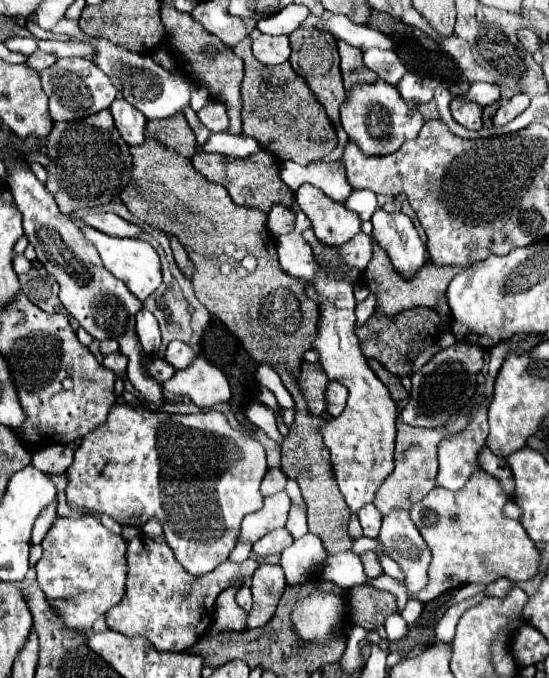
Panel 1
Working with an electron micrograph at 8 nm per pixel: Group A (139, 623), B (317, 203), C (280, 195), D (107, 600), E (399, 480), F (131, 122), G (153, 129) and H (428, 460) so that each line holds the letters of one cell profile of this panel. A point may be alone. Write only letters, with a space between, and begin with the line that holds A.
A
B
C
D
E H
F
G

